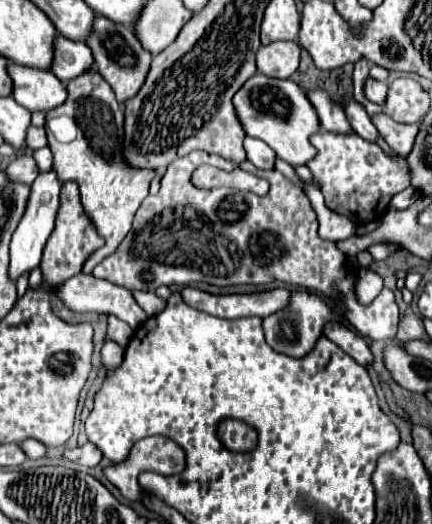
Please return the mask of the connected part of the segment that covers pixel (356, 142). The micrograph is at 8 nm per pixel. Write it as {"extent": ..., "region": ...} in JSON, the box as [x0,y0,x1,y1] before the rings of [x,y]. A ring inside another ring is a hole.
{"extent":[307,131,411,225],"region":[[[319,131],[311,135],[311,143],[317,149],[317,155],[307,163],[307,167],[325,197],[325,205],[351,219],[355,225],[381,219],[389,207],[389,199],[411,185],[405,157],[391,159],[377,143],[365,141],[357,133],[337,135]]]}

